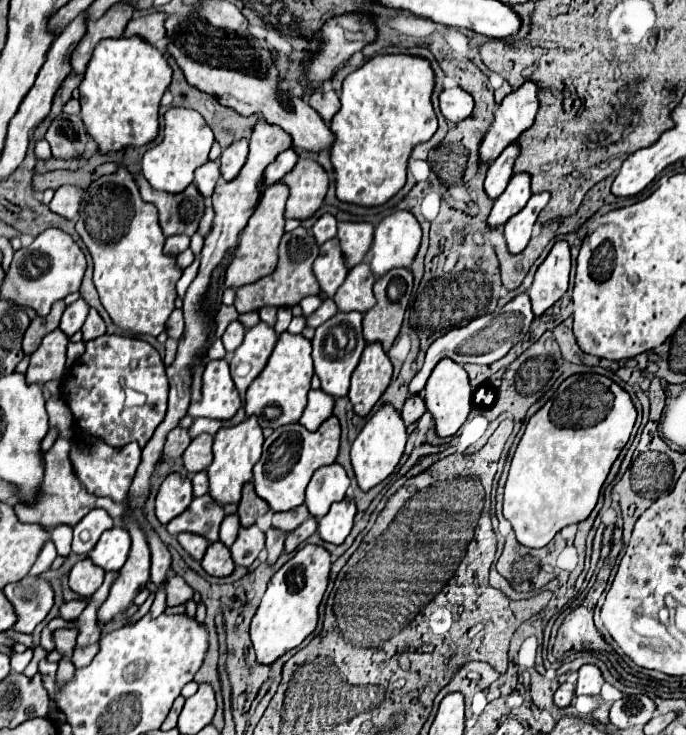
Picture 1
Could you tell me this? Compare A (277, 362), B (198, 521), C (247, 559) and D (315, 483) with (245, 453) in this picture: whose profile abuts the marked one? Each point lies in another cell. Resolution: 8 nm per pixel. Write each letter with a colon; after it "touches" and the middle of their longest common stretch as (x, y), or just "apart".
A: touches (256, 419)
B: touches (214, 500)
C: apart
D: apart

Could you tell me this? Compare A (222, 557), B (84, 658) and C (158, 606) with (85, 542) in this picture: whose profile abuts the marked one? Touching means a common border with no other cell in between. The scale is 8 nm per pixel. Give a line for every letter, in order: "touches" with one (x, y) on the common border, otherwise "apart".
A: apart
B: apart
C: apart

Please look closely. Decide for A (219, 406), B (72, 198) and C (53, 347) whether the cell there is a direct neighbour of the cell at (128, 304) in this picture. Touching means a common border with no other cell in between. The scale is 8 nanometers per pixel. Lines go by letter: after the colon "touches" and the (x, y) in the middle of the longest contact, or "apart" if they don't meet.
A: apart
B: touches (80, 206)
C: apart

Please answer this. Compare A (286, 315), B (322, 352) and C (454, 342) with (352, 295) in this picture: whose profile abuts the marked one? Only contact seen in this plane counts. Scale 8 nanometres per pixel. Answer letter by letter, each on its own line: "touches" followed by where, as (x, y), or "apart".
A: apart
B: touches (349, 312)
C: apart

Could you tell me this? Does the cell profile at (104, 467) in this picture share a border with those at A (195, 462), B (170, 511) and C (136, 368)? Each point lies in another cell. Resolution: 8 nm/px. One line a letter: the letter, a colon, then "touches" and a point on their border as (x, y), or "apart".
A: apart
B: apart
C: touches (121, 447)

